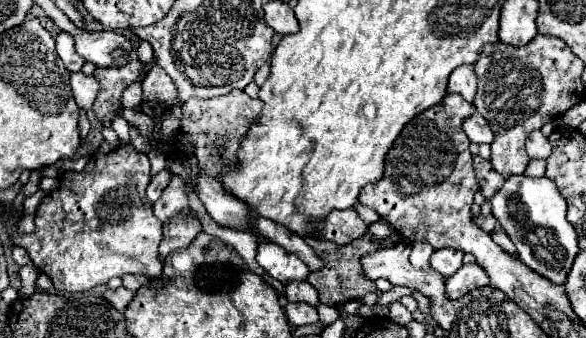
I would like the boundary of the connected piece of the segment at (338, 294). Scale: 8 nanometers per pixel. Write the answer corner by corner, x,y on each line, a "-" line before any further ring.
302,237
306,239
306,243
316,251
318,257
322,257
324,261
324,267
318,269
318,271
310,271
308,275
308,283
316,287
318,295
320,295
320,303
326,303
326,305
342,305
342,303
348,303
352,299
360,299
364,297
366,293
370,291
376,291
376,285
374,281
366,279
362,267
360,267
360,257
378,249
380,245
370,241
370,239
354,239
354,243
348,243
348,245
336,245
336,243
330,243
330,241
324,241
324,239
318,239
318,237

